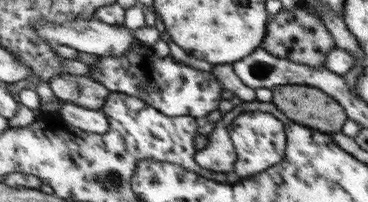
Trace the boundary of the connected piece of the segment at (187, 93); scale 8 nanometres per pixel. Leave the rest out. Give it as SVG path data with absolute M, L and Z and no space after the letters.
M134 45L132 50L125 55L119 57L103 57L95 65L89 65L91 78L105 84L111 92L128 93L129 95L143 98L149 105L155 106L155 109L161 110L164 114L171 117L191 116L203 120L209 113L219 109L221 103L221 91L223 84L213 75L211 71L199 71L193 69L185 63L176 61L172 56L168 55L159 58L153 54L151 46Z

